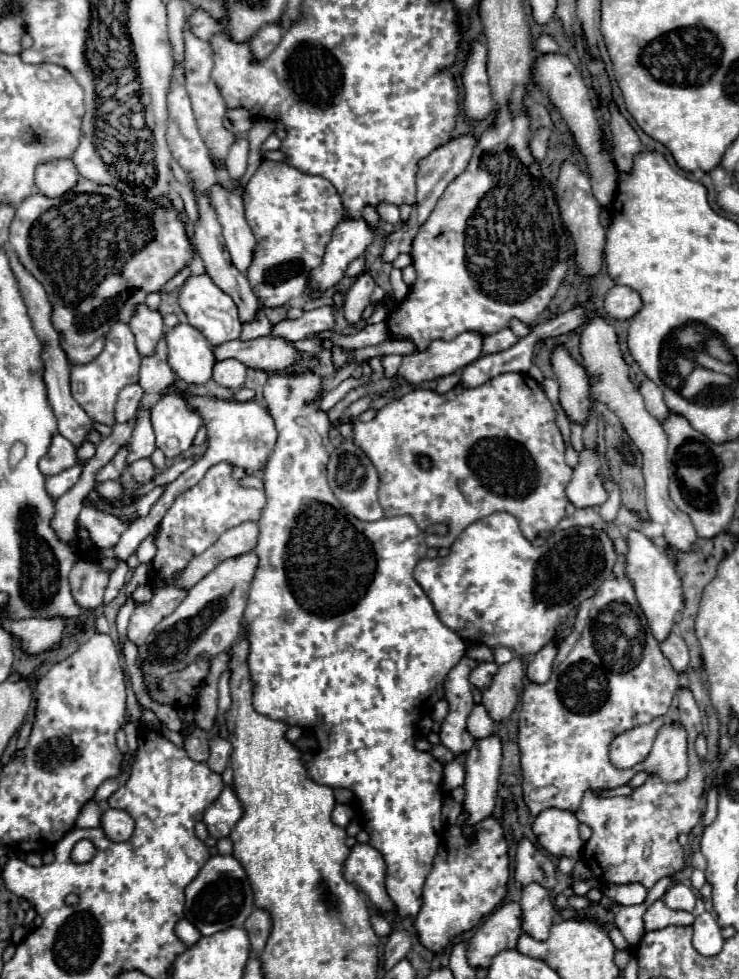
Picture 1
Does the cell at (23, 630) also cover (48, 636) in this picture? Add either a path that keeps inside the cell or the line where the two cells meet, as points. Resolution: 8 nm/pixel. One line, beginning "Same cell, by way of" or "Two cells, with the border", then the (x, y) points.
Same cell, by way of (36, 635)

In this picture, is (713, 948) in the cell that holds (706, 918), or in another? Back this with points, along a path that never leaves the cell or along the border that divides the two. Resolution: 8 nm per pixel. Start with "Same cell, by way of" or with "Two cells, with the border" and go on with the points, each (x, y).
Same cell, by way of (710, 927), (706, 939)

